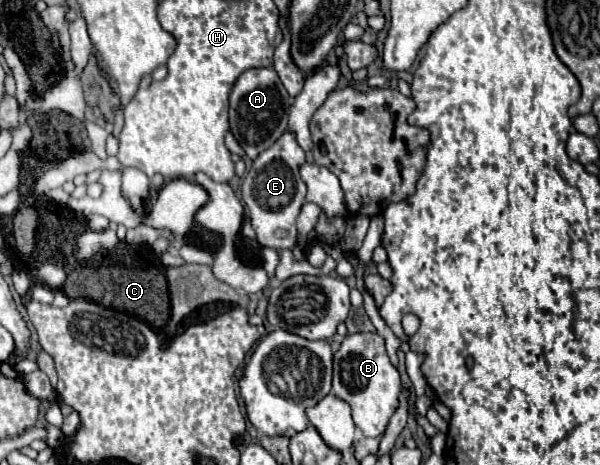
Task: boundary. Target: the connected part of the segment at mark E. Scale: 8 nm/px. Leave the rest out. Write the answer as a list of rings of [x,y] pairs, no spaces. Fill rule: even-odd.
[[[285,131],[277,143],[263,151],[251,165],[249,173],[243,177],[241,199],[247,207],[251,227],[257,233],[257,243],[261,247],[273,249],[291,249],[297,241],[297,215],[305,203],[305,183],[299,175],[299,165],[305,161],[305,151],[295,143],[293,133]]]

